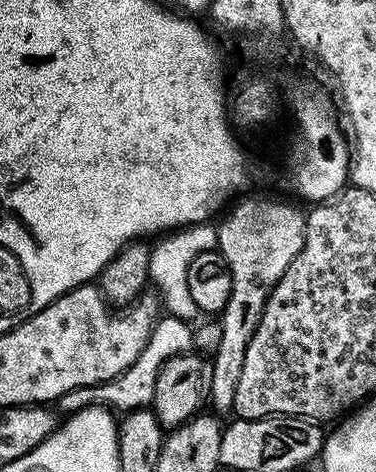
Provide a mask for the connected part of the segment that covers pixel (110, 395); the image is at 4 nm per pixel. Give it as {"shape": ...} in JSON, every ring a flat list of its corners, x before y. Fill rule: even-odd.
{"shape":[[173,316,159,317,154,323,154,332,150,335,144,352,119,378,103,382,100,386,81,386,79,390,74,390,61,399,60,407,62,406,63,410,61,413,69,416,78,410,83,410,86,406,107,406,115,411,122,410,121,412,147,409,154,401,156,376,160,372,160,368,164,368,164,364,172,356,187,353,193,344,194,331,187,319]]}

